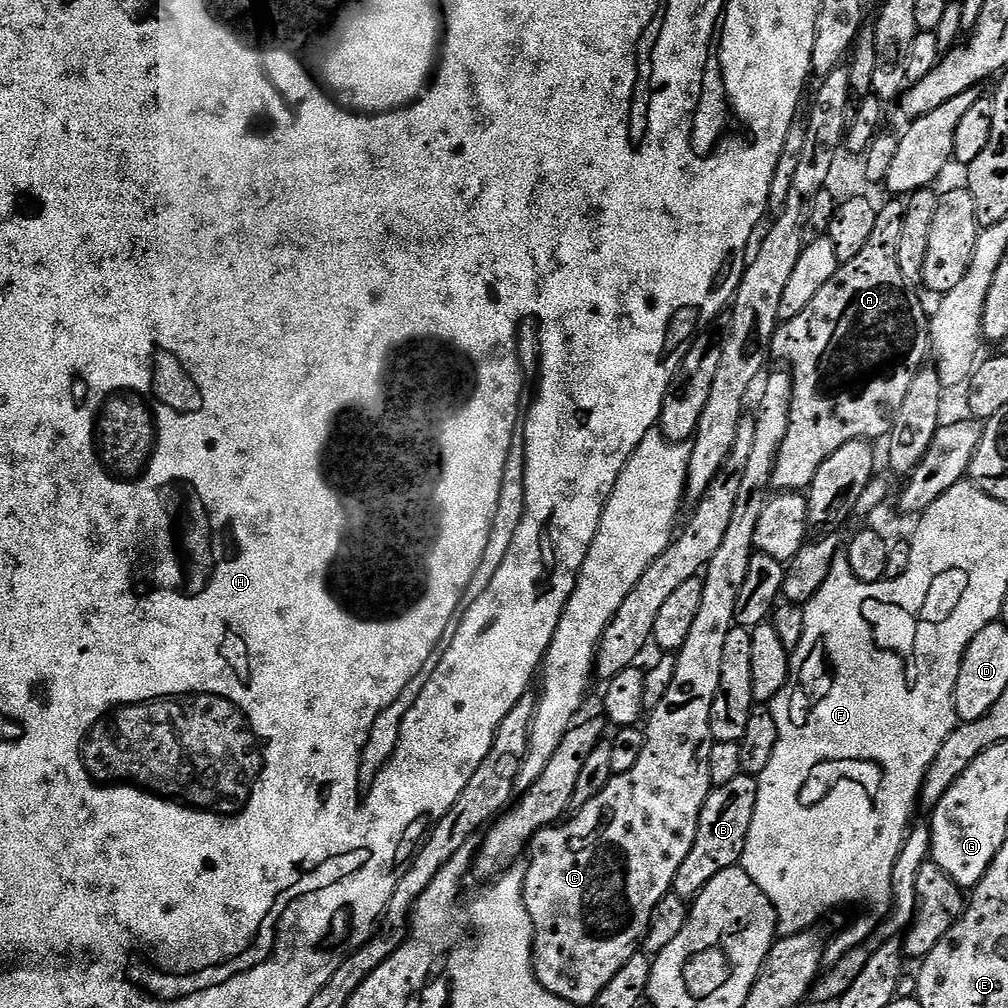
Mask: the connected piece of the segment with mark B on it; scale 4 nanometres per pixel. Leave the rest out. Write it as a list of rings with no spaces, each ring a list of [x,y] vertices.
[[[742,774],[726,782],[726,786],[713,787],[698,818],[698,834],[694,838],[694,846],[690,846],[686,862],[682,862],[682,866],[678,866],[678,874],[674,874],[672,891],[677,892],[683,900],[695,900],[699,892],[706,890],[706,882],[710,882],[714,874],[722,874],[722,870],[737,867],[743,861],[750,822],[754,822],[759,785],[757,777]]]

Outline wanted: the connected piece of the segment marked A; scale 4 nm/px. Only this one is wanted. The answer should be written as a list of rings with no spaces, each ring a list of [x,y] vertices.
[[[888,198],[883,205],[882,203],[876,210],[876,221],[874,222],[874,230],[870,234],[870,238],[866,242],[860,253],[854,254],[854,258],[843,261],[840,267],[836,269],[834,278],[830,278],[830,282],[826,282],[826,286],[822,286],[822,290],[818,290],[818,294],[814,294],[814,299],[810,301],[810,306],[806,306],[806,310],[802,310],[802,314],[798,314],[794,318],[783,321],[780,327],[776,329],[774,338],[772,339],[771,355],[776,356],[780,360],[785,360],[787,367],[792,374],[792,401],[790,402],[790,430],[786,430],[786,438],[782,438],[782,450],[778,450],[778,458],[774,466],[774,474],[772,475],[772,488],[780,492],[799,492],[803,493],[812,484],[814,474],[818,474],[818,466],[822,466],[822,462],[826,462],[826,458],[830,458],[830,454],[834,454],[834,450],[846,446],[846,442],[854,442],[855,440],[866,440],[876,442],[876,439],[887,437],[892,431],[892,423],[898,414],[898,410],[902,407],[902,402],[906,398],[906,390],[910,390],[910,382],[914,382],[916,373],[925,367],[926,361],[930,356],[930,316],[926,311],[924,313],[924,304],[915,296],[913,289],[906,282],[906,278],[902,278],[902,270],[898,270],[898,245],[902,238],[902,218],[906,214],[906,203],[900,198]]]

